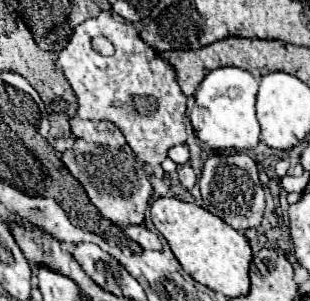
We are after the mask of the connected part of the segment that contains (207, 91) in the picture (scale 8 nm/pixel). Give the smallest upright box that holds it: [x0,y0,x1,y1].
[190,66,260,152]

